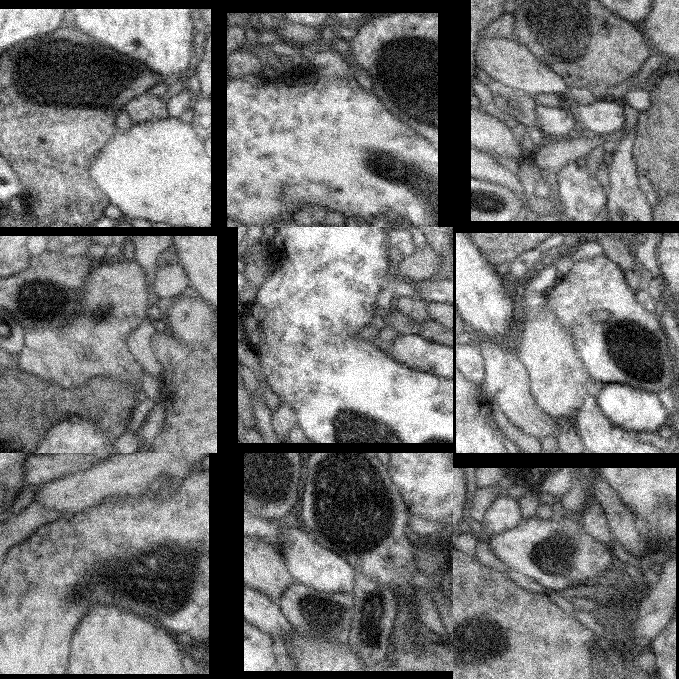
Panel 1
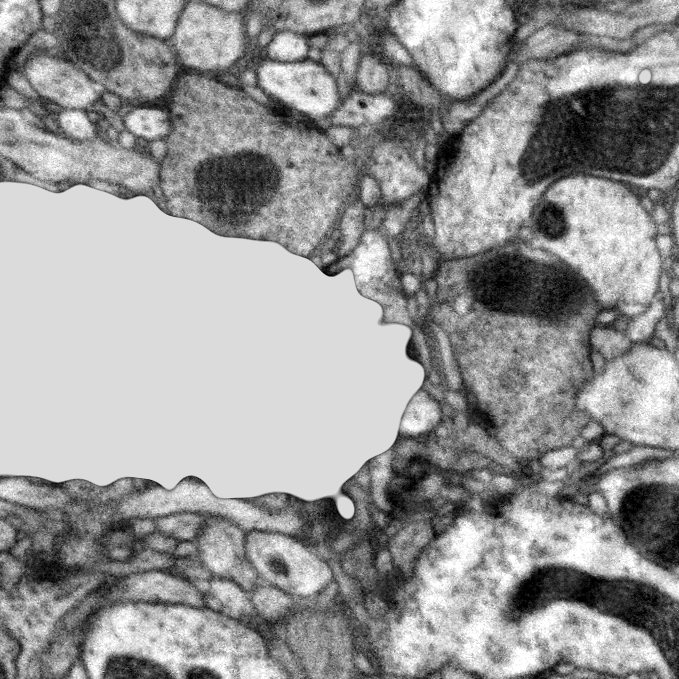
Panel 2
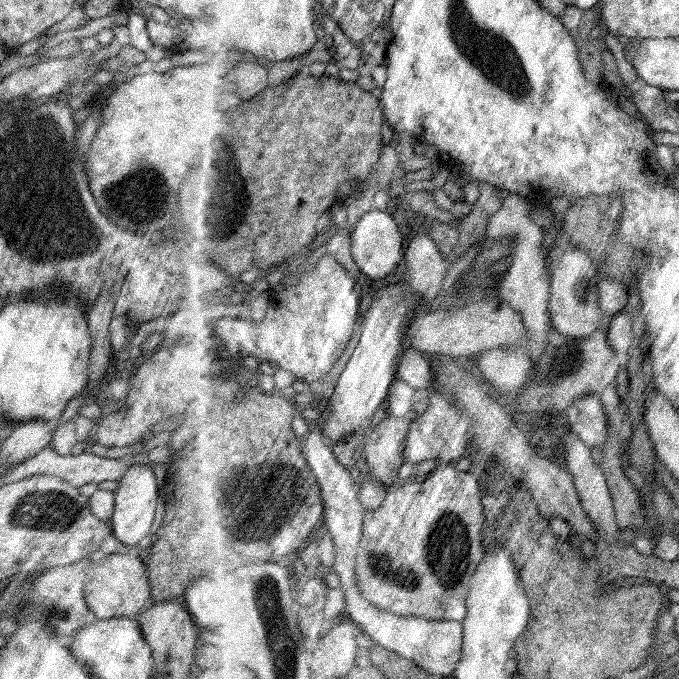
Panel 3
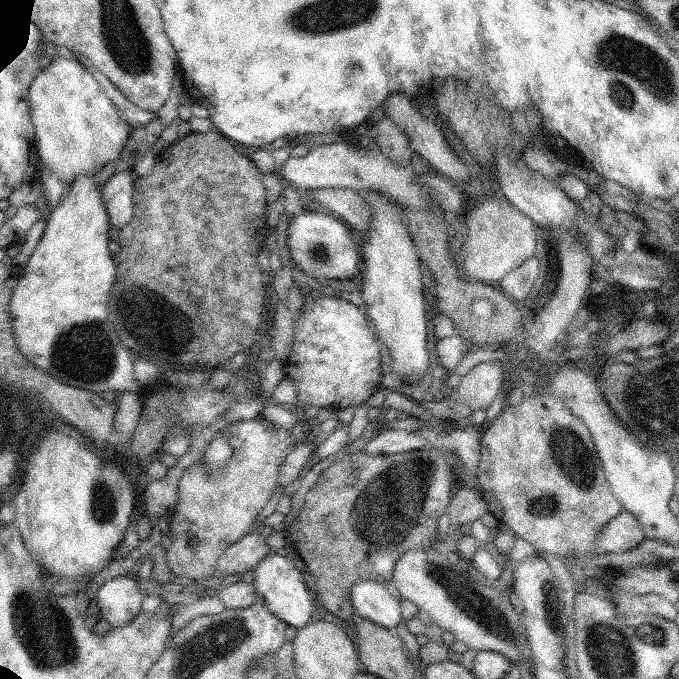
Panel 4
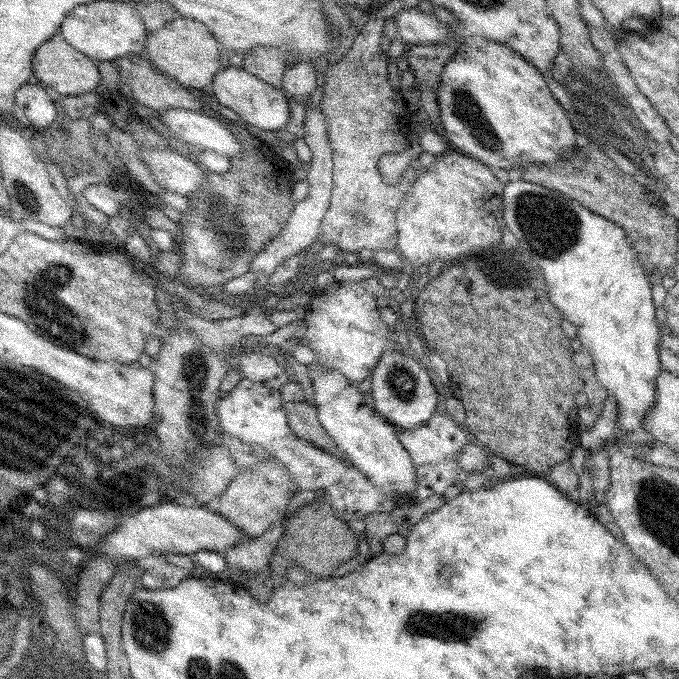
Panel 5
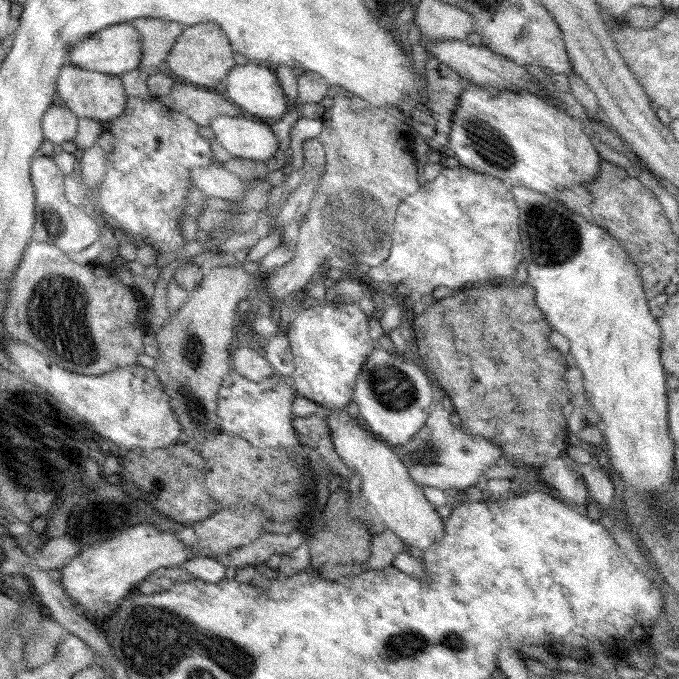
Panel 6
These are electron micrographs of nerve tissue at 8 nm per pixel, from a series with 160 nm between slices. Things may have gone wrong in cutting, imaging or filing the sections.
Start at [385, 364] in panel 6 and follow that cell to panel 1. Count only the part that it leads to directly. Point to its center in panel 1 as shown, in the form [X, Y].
[636, 410]

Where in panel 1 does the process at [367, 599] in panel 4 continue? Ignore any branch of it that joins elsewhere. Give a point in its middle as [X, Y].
[605, 117]

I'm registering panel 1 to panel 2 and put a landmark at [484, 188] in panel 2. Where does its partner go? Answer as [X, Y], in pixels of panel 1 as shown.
[13, 636]

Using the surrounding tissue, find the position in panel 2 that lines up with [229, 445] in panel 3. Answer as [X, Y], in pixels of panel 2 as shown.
[288, 195]

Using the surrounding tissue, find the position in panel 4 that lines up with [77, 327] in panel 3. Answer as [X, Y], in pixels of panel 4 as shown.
[92, 490]

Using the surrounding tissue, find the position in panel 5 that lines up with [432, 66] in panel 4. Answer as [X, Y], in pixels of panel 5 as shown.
[362, 587]

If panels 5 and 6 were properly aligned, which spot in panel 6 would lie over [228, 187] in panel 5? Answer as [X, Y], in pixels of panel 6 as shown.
[230, 178]

